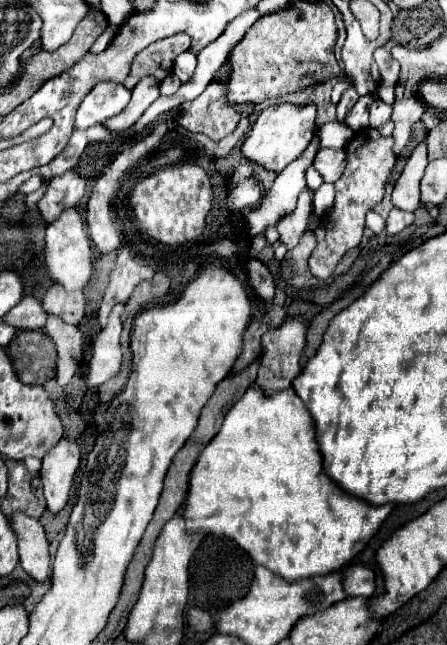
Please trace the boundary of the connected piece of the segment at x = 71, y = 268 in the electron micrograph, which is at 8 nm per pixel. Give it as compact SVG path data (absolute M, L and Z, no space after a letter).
M78 206L64 208L60 218L46 226L46 268L52 280L60 282L68 290L84 288L92 276L92 242L86 236L86 222L80 216Z

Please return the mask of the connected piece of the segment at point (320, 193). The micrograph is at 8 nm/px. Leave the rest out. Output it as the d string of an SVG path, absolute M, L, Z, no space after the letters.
M322 184L314 192L314 212L318 216L328 214L332 208L332 200L334 200L334 184Z

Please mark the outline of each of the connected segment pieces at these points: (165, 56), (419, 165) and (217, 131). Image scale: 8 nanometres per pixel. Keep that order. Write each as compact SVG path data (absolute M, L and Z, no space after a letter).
M184 32L162 38L148 48L140 50L132 60L132 70L128 78L124 80L126 88L132 88L140 78L144 76L156 76L158 80L164 80L172 70L172 62L180 52L190 50L192 38Z
M422 140L410 154L400 178L394 184L392 190L392 202L396 208L402 208L406 212L414 212L420 204L420 190L418 184L422 180L424 168L428 164L428 152L426 152L426 140Z
M212 80L198 98L184 102L178 112L178 124L190 132L200 132L214 140L230 134L238 120L240 112L228 104L226 86L220 80Z

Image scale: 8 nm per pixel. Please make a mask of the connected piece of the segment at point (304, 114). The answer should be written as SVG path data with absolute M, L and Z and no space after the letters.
M288 102L288 104L268 106L266 110L260 112L258 120L254 122L250 132L246 134L244 144L242 144L242 154L248 160L264 166L266 170L282 172L292 160L296 160L300 156L300 152L310 142L314 118L316 118L316 104L298 106L298 104Z

